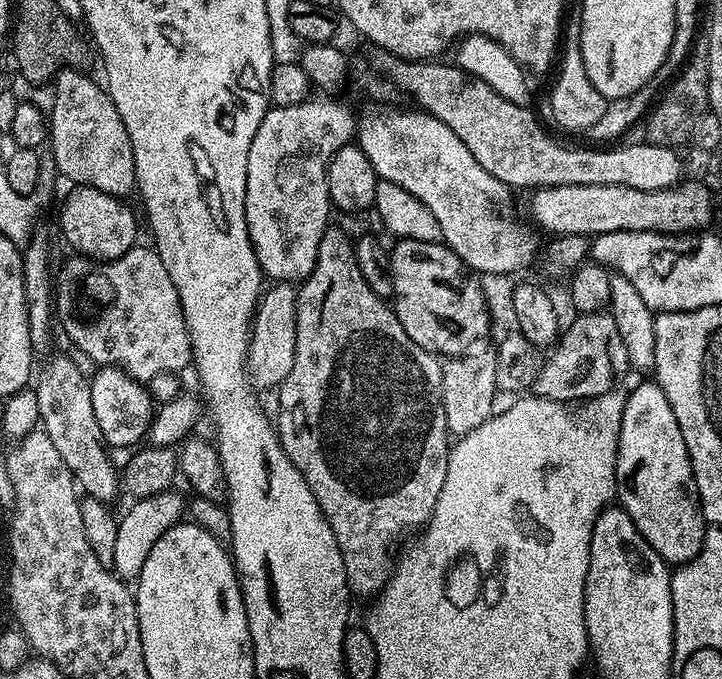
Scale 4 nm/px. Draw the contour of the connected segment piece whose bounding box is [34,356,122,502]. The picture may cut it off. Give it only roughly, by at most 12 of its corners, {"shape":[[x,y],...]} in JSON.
{"shape":[[56,356],[34,391],[42,430],[79,491],[121,491],[89,377]]}

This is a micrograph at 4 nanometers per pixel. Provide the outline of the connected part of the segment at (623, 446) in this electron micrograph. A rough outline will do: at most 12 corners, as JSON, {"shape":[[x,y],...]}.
{"shape":[[655,382],[624,401],[616,500],[670,566],[702,550],[686,438]]}

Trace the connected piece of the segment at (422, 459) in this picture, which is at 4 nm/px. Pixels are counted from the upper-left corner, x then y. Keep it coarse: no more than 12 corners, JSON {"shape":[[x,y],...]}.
{"shape":[[329,226],[274,427],[375,598],[432,517],[442,364]]}

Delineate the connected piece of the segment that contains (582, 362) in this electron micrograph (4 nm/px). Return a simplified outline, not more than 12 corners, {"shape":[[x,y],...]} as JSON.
{"shape":[[611,311],[585,312],[538,368],[547,400],[587,402],[630,372]]}

